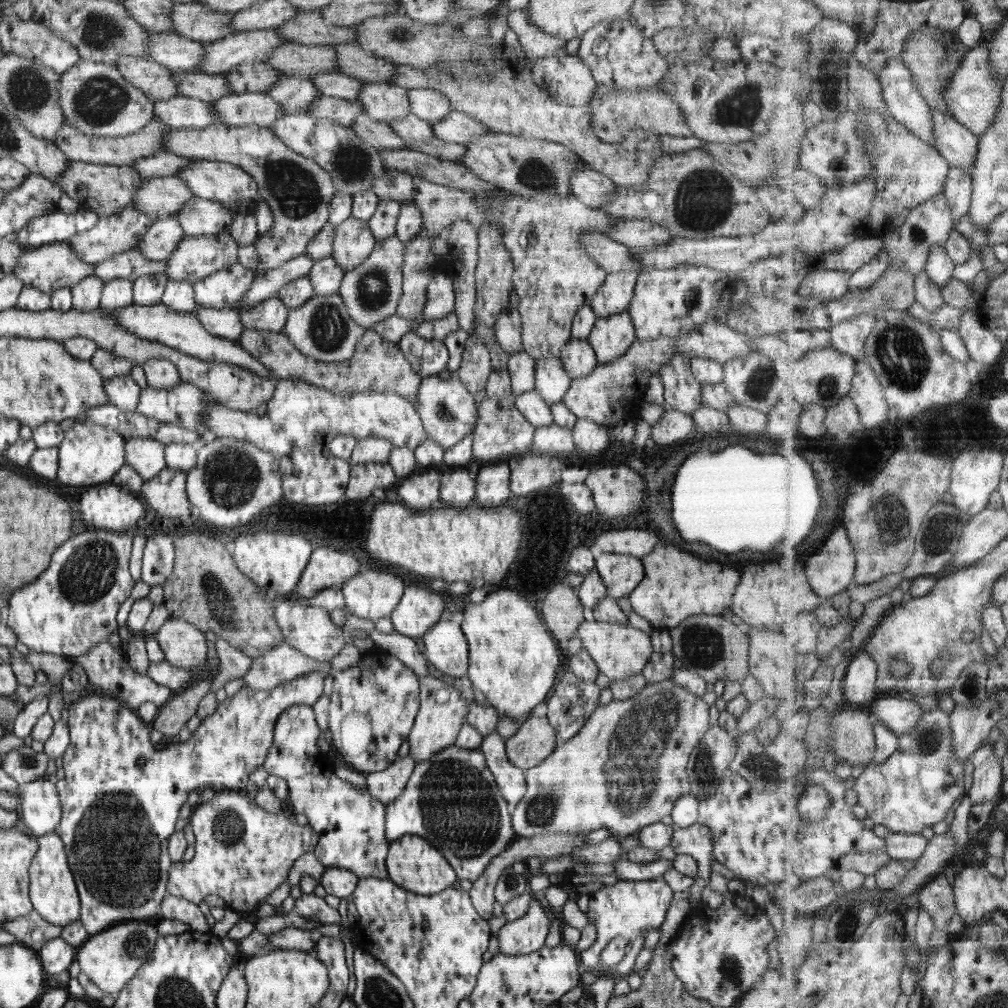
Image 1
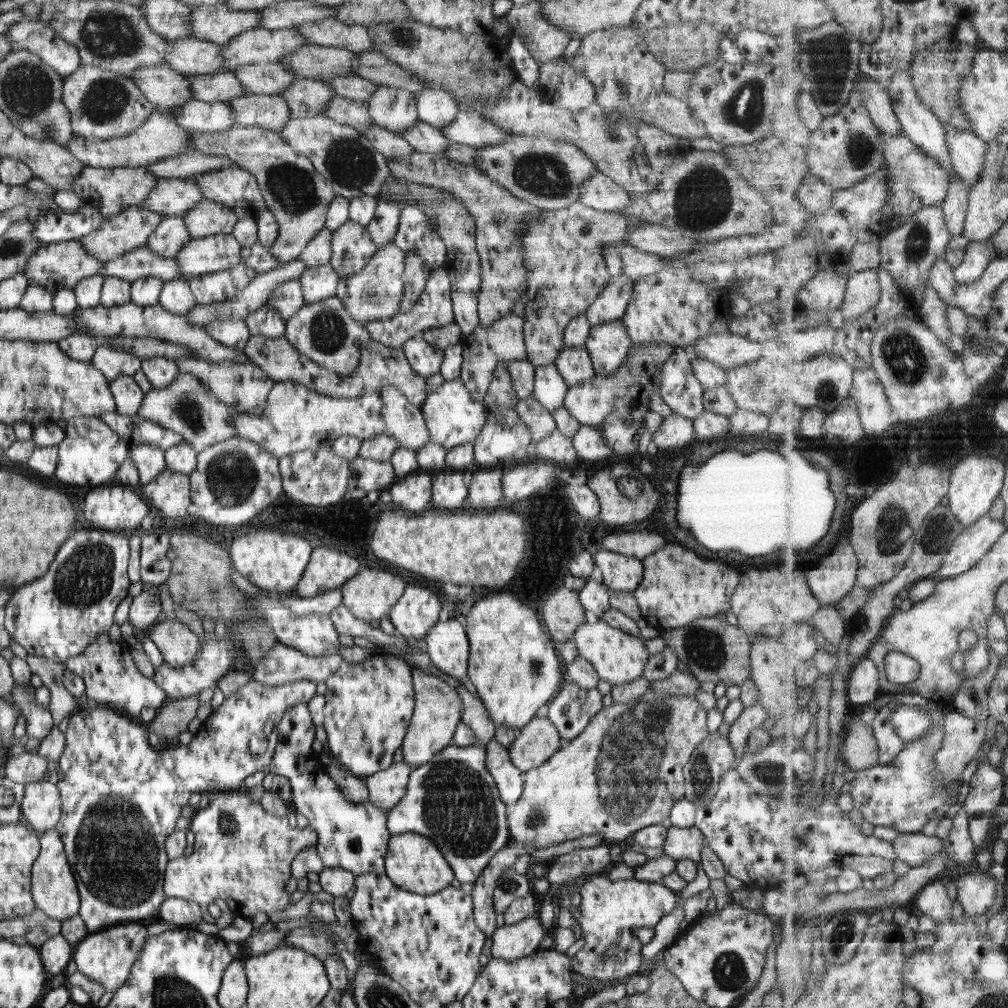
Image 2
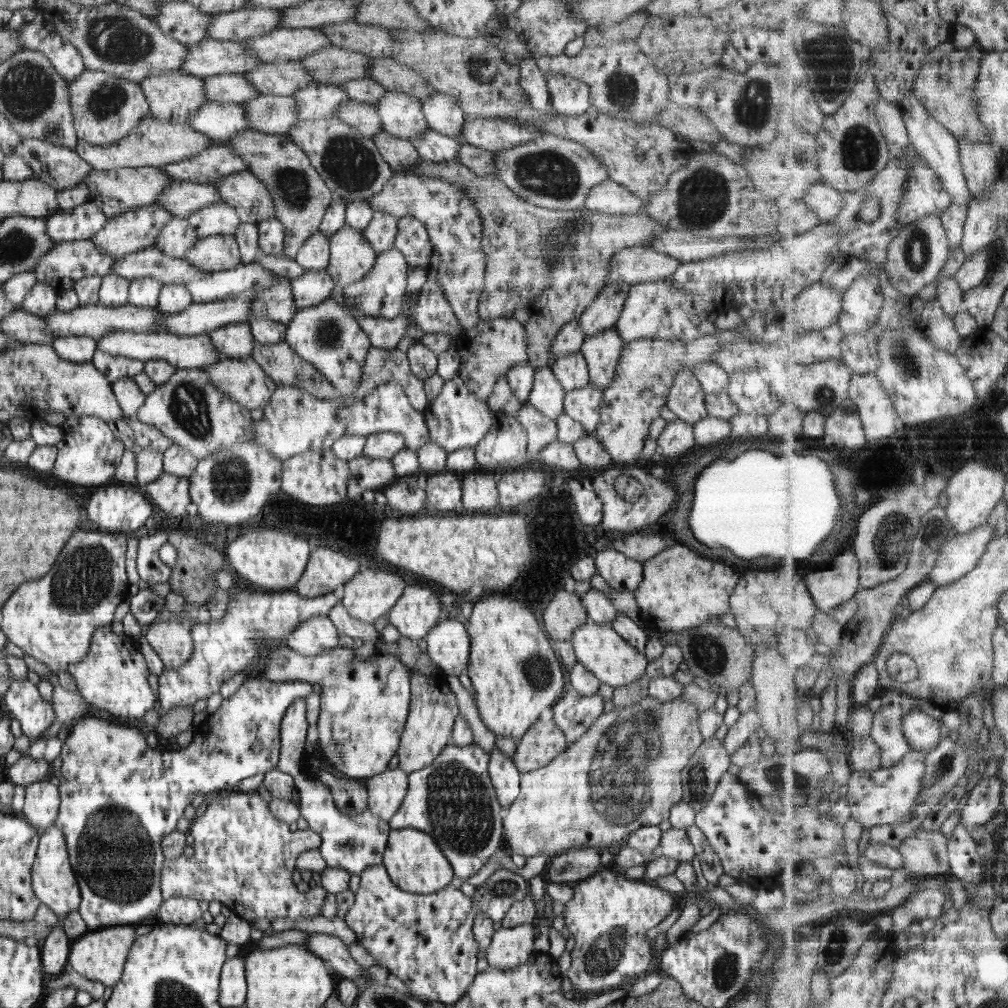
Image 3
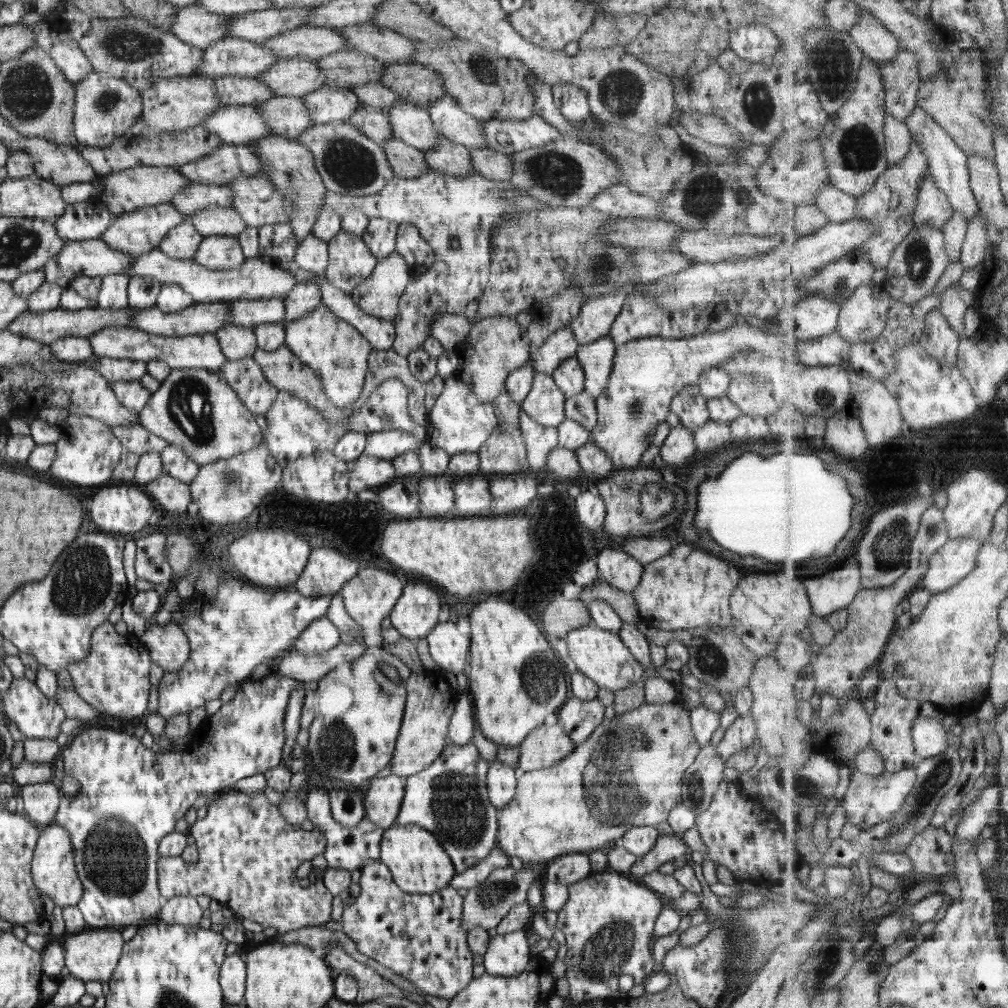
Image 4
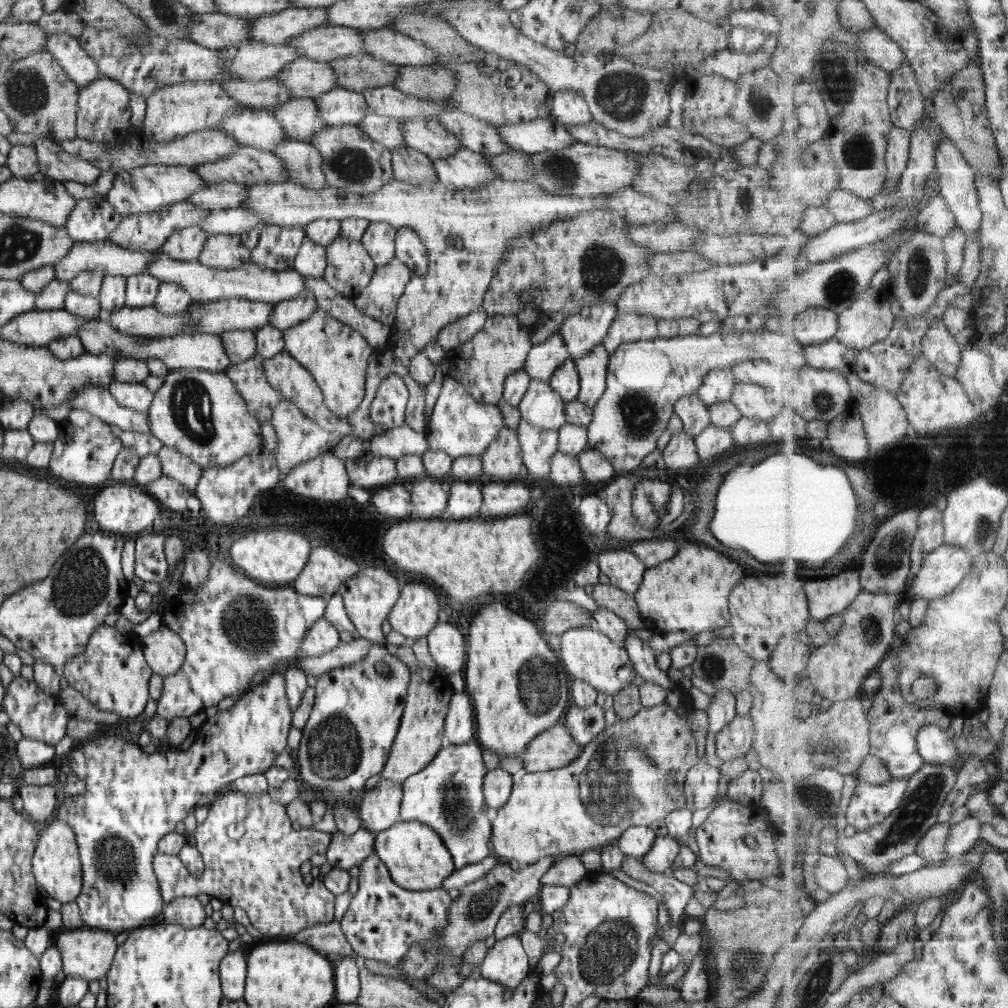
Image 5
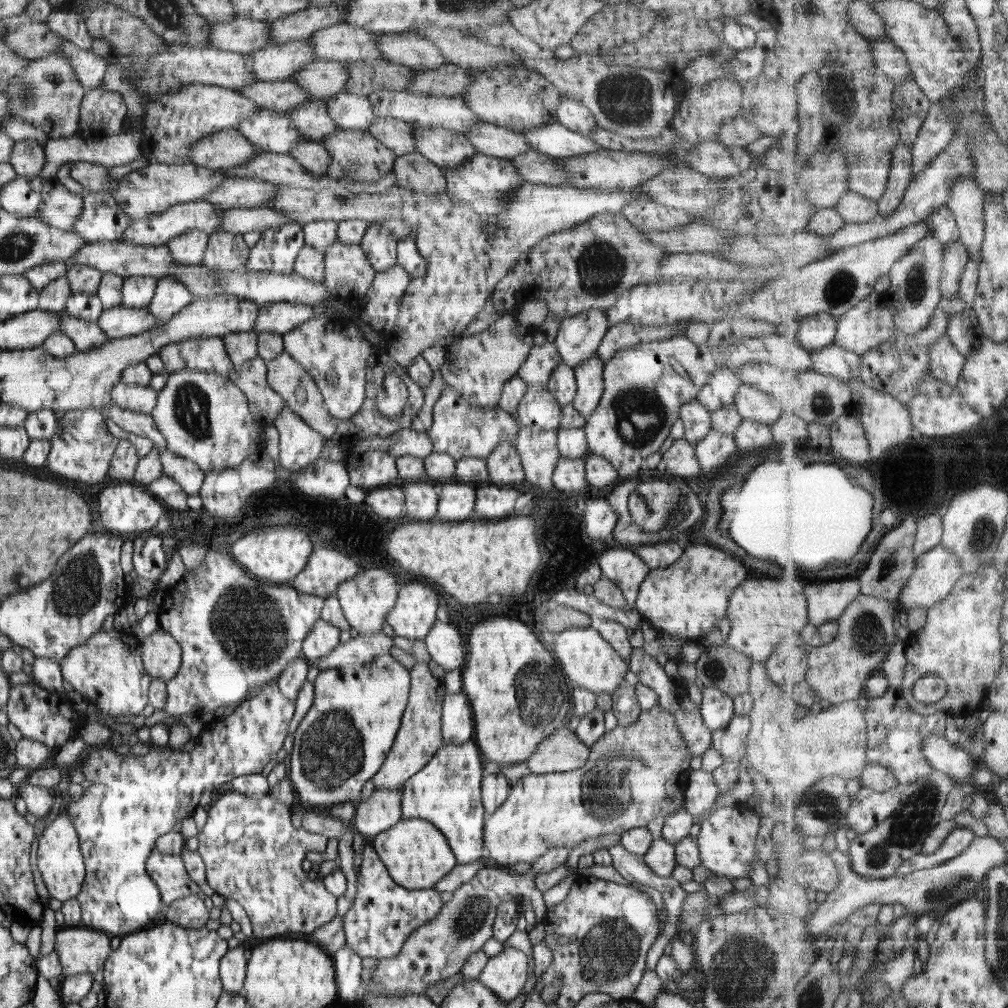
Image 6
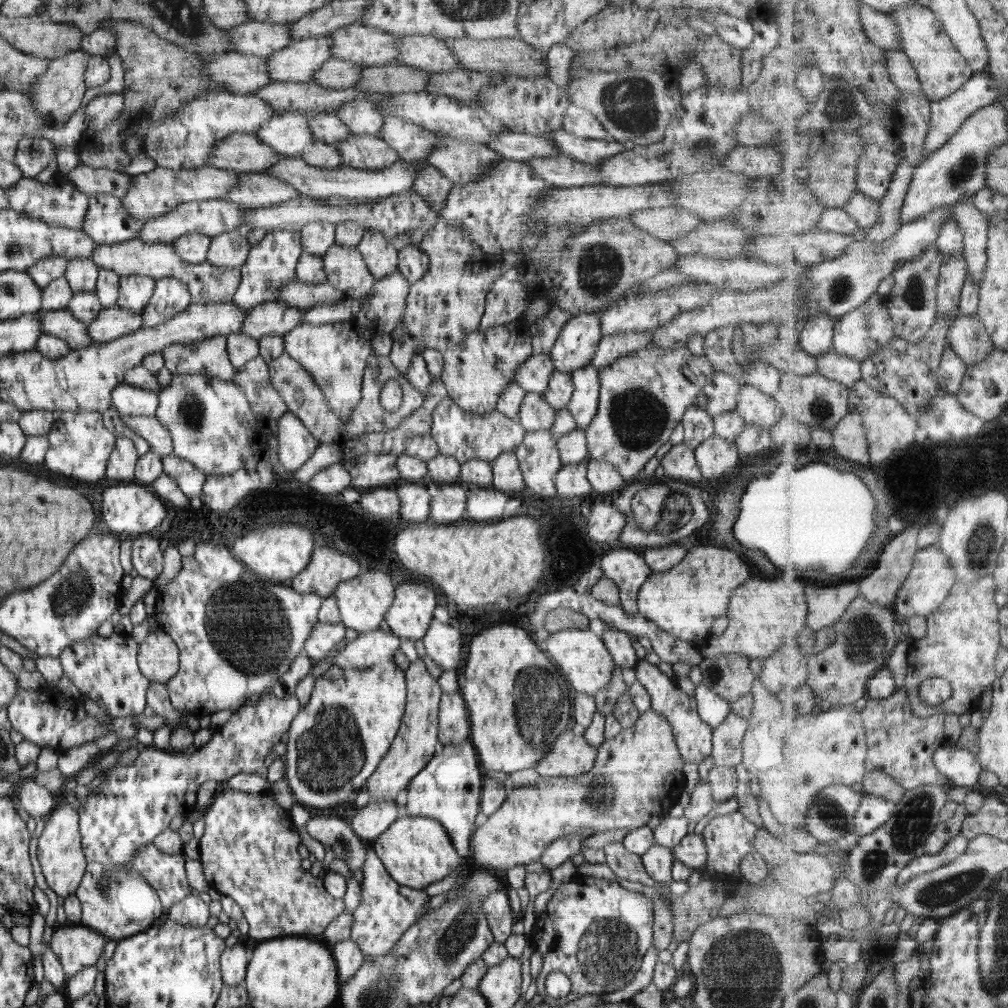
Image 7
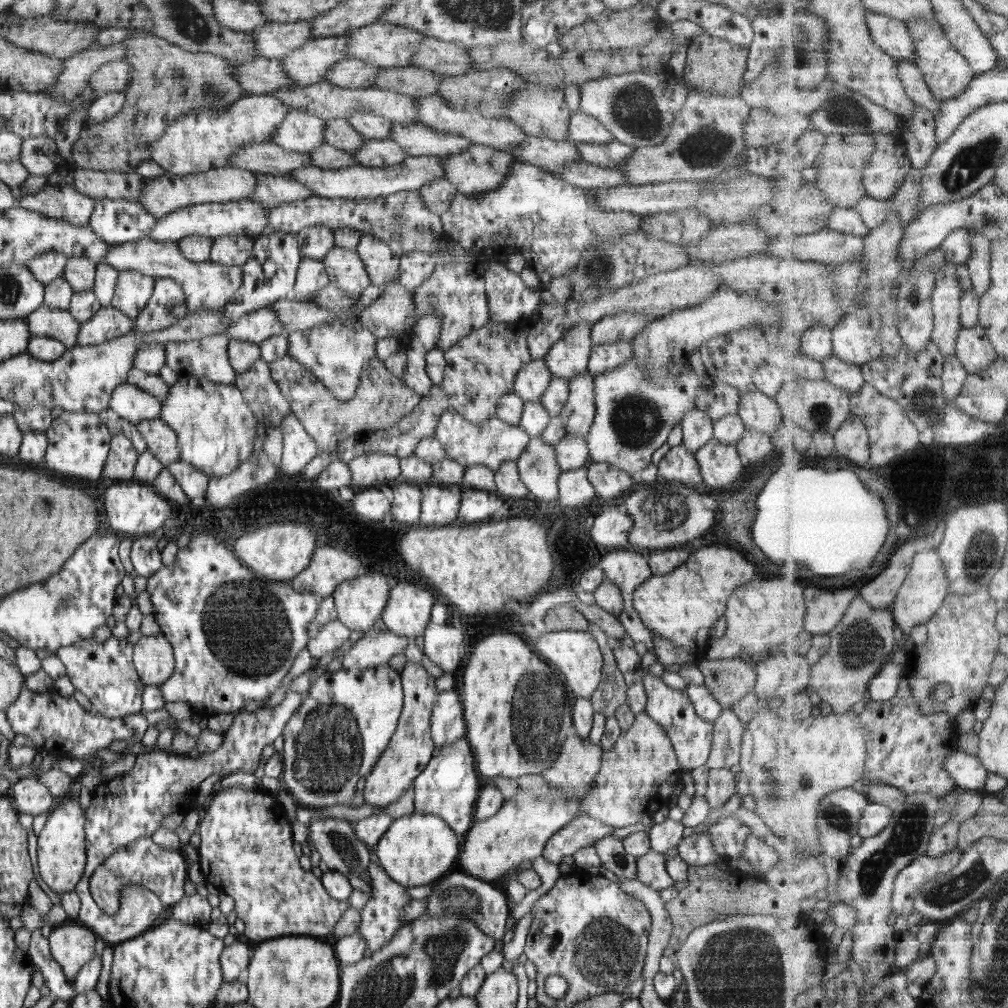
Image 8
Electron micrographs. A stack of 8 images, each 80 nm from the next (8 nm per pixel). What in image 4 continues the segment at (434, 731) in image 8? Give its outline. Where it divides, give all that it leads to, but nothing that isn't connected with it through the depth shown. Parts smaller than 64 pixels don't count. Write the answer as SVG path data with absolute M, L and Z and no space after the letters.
M462 695L456 701L447 730L450 744L464 746L472 742L476 727L473 705L469 695Z

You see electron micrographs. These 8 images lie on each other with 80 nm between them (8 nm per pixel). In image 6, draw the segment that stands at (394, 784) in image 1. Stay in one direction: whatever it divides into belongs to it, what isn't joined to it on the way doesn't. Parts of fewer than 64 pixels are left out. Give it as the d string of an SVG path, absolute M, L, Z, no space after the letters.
M375 789L370 797L357 801L352 819L353 828L366 838L388 830L401 819L401 796L399 789Z

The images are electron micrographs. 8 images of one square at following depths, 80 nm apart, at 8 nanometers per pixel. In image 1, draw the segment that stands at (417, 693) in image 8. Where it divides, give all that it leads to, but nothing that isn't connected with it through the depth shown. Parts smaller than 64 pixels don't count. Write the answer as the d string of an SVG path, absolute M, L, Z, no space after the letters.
M436 674L419 676L419 685L420 706L407 738L410 744L409 756L417 763L428 760L430 756L454 745L460 727L467 722L466 715L469 711L462 693L454 685L438 679Z

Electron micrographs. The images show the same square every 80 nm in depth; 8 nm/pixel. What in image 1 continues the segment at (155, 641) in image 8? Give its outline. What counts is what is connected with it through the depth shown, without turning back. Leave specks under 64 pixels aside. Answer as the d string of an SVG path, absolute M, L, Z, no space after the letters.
M170 618L156 633L156 640L172 666L193 669L206 664L208 643L206 636L196 625L181 619Z

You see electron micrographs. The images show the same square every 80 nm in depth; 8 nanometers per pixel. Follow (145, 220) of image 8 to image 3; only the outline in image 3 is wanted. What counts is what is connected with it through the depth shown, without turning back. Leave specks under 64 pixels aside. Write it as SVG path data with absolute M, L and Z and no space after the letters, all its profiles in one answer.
M87 200L73 209L61 210L46 217L48 236L58 244L66 241L81 241L93 236L107 223L108 218L95 202Z

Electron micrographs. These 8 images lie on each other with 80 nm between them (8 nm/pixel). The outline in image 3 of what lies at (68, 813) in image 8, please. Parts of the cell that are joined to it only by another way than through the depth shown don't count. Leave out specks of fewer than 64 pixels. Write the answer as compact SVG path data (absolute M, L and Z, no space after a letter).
M55 824L42 830L40 835L36 858L31 868L31 885L44 906L56 916L65 916L68 911L77 910L81 903L81 890L70 866L65 836Z

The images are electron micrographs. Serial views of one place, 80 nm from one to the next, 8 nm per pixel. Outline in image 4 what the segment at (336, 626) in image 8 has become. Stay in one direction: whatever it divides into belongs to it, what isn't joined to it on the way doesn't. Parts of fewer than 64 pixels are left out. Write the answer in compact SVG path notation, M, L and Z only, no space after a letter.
M326 616L310 623L295 640L294 648L305 655L320 655L340 644L340 632Z

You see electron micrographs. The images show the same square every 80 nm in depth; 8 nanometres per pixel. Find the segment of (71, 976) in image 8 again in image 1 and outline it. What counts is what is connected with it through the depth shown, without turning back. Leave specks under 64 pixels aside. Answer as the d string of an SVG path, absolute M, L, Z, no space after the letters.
M139 920L123 922L91 936L85 944L76 948L75 960L82 974L86 974L103 994L116 996L136 976L138 968L142 968L142 964L146 964L146 960L154 954L154 944L158 938L157 928L150 924L142 924Z

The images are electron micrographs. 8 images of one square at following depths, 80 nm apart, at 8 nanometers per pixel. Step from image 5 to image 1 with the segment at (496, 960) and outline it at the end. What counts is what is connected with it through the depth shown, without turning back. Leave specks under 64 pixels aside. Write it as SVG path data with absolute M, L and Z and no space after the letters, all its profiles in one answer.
M533 895L528 912L513 921L508 921L498 932L500 954L519 956L537 952L545 946L551 926L551 915Z

